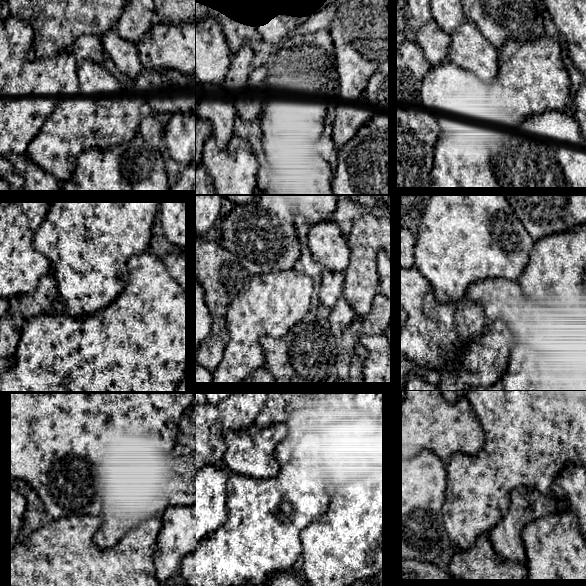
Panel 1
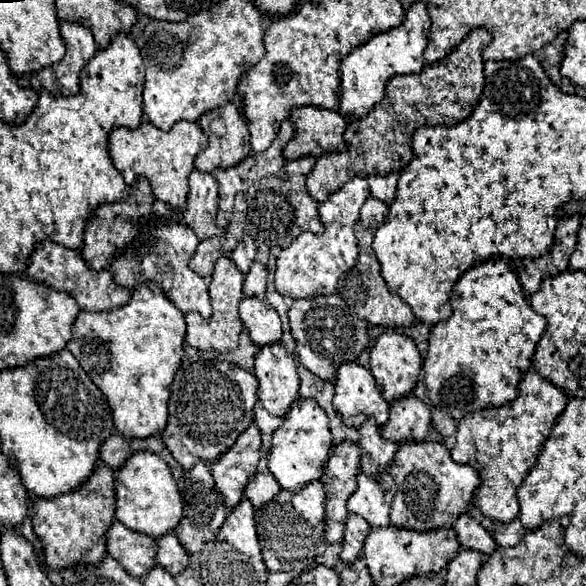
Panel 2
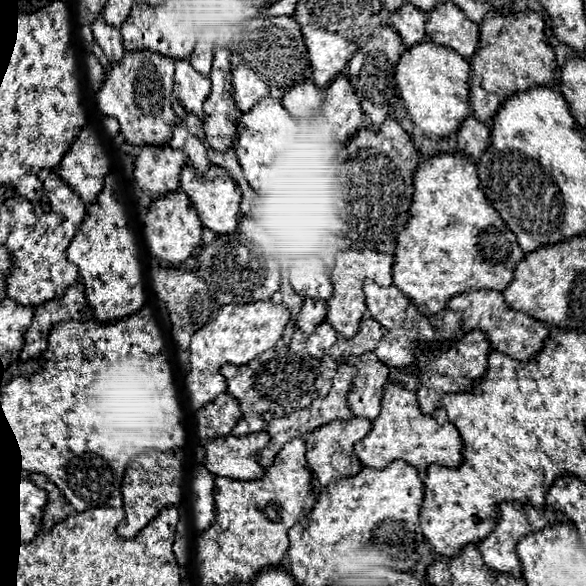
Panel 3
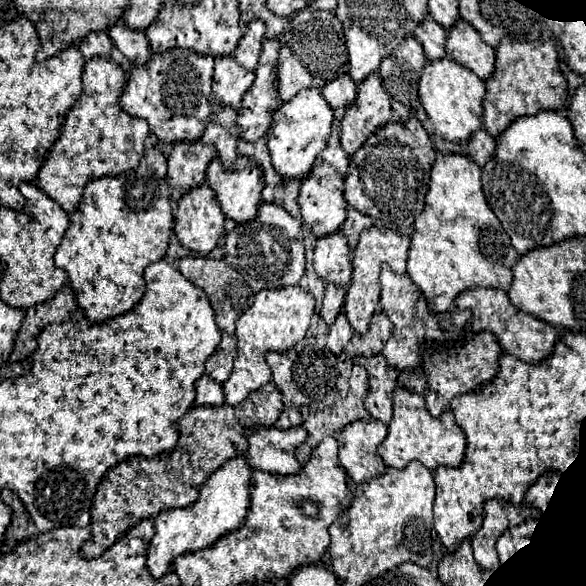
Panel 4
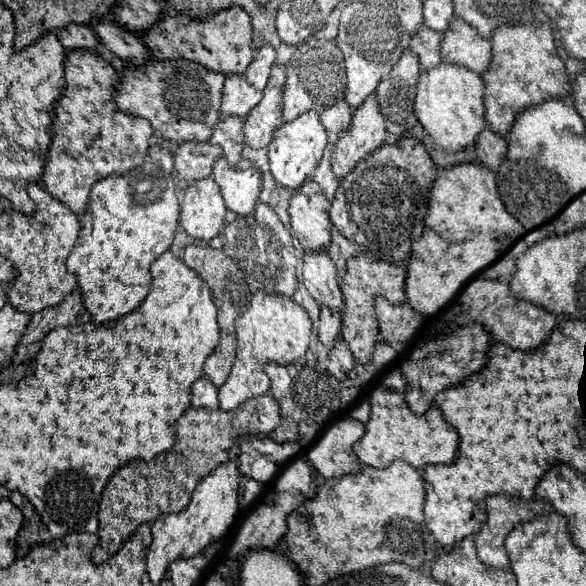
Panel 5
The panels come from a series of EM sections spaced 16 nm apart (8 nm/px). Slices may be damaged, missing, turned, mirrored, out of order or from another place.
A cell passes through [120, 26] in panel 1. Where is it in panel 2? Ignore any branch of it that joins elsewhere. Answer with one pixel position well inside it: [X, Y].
[459, 575]

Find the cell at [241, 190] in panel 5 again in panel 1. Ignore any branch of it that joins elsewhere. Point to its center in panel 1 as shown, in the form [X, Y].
[234, 177]

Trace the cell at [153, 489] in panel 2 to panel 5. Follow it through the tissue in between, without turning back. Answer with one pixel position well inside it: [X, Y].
[449, 99]

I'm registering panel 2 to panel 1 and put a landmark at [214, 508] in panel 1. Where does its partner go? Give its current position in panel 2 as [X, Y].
[352, 74]

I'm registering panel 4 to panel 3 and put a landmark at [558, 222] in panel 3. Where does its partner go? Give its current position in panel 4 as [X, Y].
[547, 228]

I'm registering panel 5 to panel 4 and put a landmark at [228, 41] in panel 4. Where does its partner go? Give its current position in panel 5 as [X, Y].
[239, 63]

